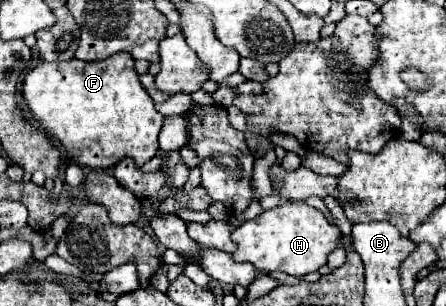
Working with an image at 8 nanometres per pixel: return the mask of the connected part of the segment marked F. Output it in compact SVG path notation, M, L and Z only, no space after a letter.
M126 52L114 54L100 62L82 62L78 58L52 64L42 62L26 72L22 98L40 128L46 130L48 136L56 138L64 146L64 150L84 168L106 170L110 166L116 166L118 160L124 158L132 158L140 168L144 162L158 154L158 134L162 130L164 116L154 108L154 102L142 88L134 70L134 58L126 56Z

